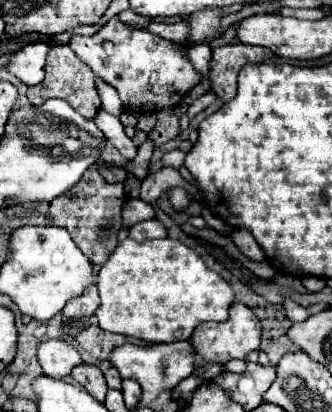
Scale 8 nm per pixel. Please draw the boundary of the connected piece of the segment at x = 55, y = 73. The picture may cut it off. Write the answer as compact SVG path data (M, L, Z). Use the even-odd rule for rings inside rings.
M56 45L50 49L48 59L46 59L46 77L40 85L34 85L28 89L28 99L32 105L42 105L48 99L64 99L66 103L70 103L82 117L92 119L98 109L100 109L100 97L96 91L96 83L94 83L94 73L88 69L86 63L78 61L78 57L74 55L74 51L68 49L68 45Z

